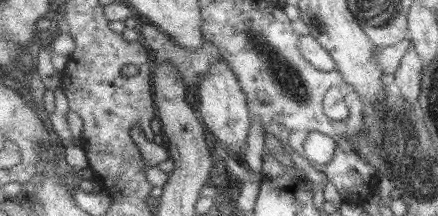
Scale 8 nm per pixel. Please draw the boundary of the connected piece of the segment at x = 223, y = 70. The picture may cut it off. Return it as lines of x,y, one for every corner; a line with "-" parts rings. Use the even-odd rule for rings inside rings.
224,58
212,62
210,71
206,73
206,77
202,79
199,86
201,101
199,112
205,126
213,133
218,142
239,156
239,151
245,146
251,118
248,100
246,100
245,92
242,92
237,76
234,68
230,67
230,63
226,63

